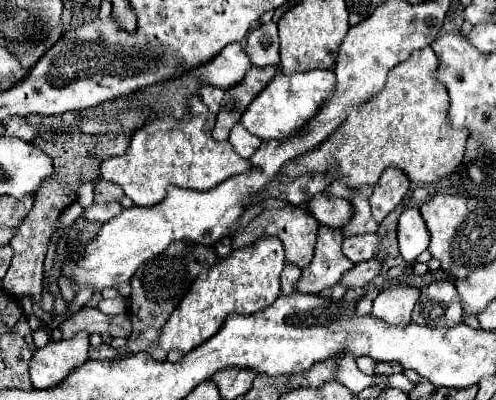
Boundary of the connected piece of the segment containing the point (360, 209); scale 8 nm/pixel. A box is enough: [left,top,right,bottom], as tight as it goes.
[342,195,378,235]

